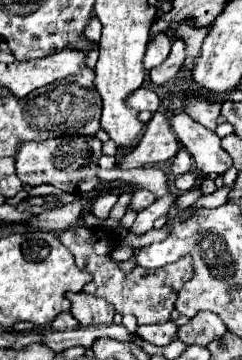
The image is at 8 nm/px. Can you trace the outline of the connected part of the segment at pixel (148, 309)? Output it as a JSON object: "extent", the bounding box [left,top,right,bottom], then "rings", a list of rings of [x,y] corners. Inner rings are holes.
{"extent":[58,226,194,324],"rings":[[[72,226],[64,232],[60,232],[58,240],[74,254],[76,264],[94,276],[94,280],[84,286],[84,292],[104,298],[120,314],[136,316],[138,324],[168,322],[170,314],[174,310],[176,294],[194,274],[194,264],[192,264],[190,256],[182,256],[178,262],[172,262],[172,264],[166,264],[166,266],[154,268],[154,270],[140,268],[140,266],[134,266],[134,270],[130,270],[130,272],[120,270],[120,264],[110,258],[110,252],[114,250],[114,246],[112,246],[112,232],[106,228]]]}

